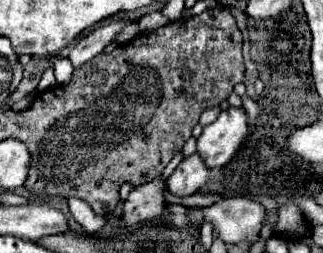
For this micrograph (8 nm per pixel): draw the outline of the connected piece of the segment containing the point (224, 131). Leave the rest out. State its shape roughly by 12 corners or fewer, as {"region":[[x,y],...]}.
{"region":[[243,109],[221,111],[203,127],[197,155],[209,169],[225,167],[247,129]]}

